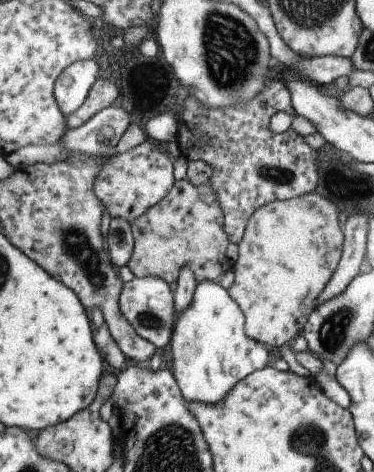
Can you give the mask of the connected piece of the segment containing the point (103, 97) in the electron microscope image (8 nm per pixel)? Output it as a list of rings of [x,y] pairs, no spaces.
[[[98,78],[90,90],[86,103],[67,117],[68,127],[82,127],[99,111],[112,106],[118,97],[120,97],[120,91],[112,81]]]

